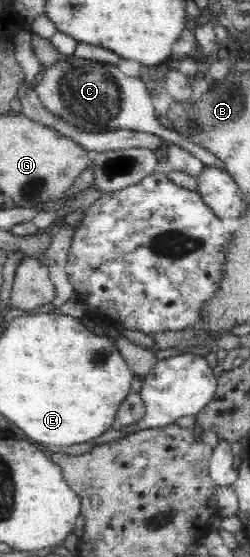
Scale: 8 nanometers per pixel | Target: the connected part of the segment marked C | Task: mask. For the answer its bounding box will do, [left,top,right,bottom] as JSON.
[33,60,223,167]

